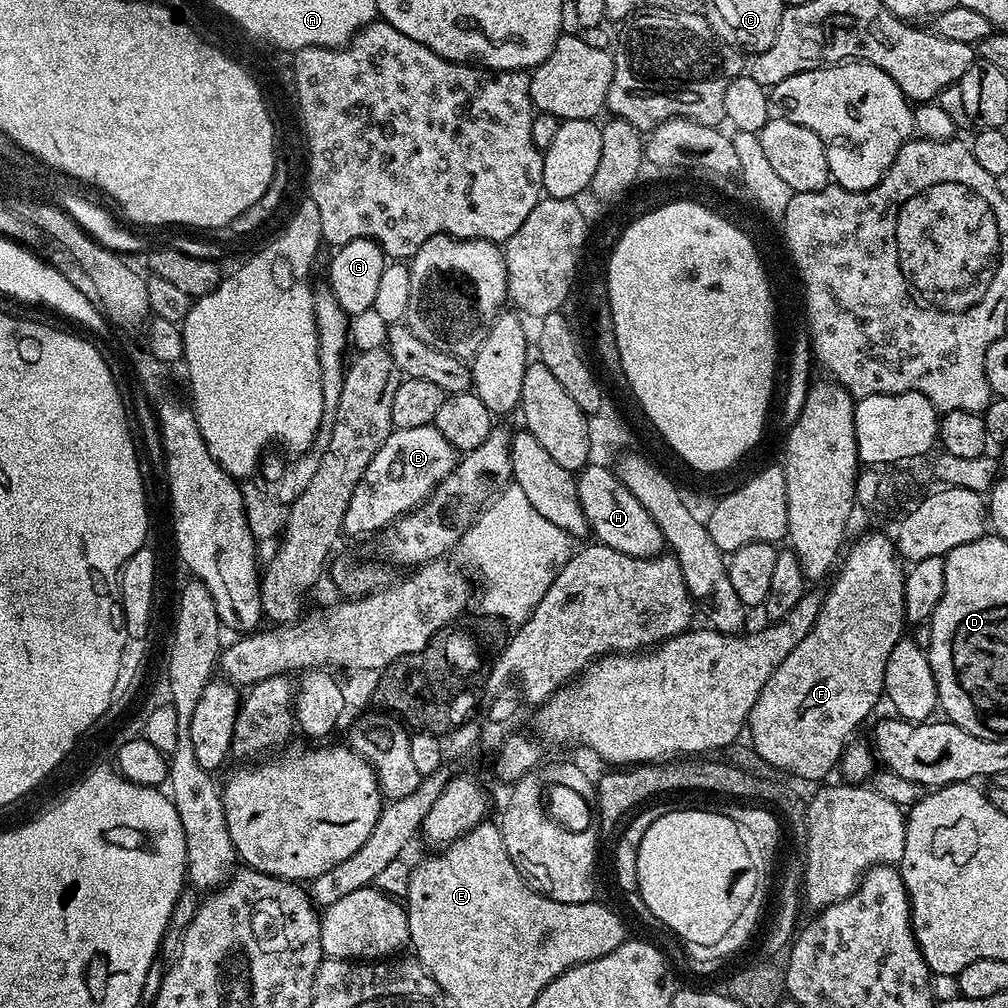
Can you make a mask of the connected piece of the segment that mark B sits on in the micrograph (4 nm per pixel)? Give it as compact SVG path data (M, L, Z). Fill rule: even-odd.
M432 424L398 428L391 432L382 442L378 454L366 466L366 474L362 474L362 482L354 490L354 498L350 498L350 506L346 510L344 532L352 536L373 534L405 516L408 512L420 507L442 482L456 469L458 450Z

